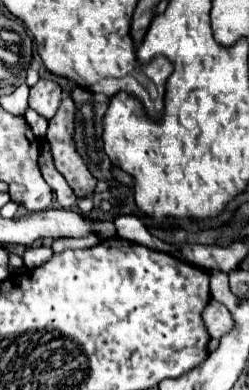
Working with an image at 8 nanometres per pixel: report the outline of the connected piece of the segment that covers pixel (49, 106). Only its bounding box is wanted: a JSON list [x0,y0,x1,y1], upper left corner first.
[28,79,62,119]

